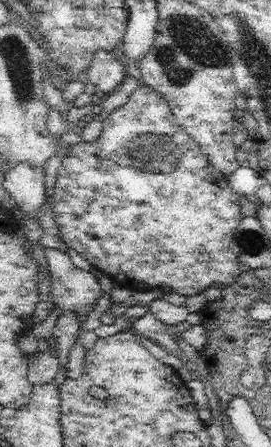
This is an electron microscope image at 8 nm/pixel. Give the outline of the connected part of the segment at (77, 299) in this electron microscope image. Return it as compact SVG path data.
M45 248L49 275L51 276L50 298L54 305L62 309L62 313L72 313L75 316L83 311L92 311L92 305L100 297L100 281L87 270L78 269L66 252L54 248Z

